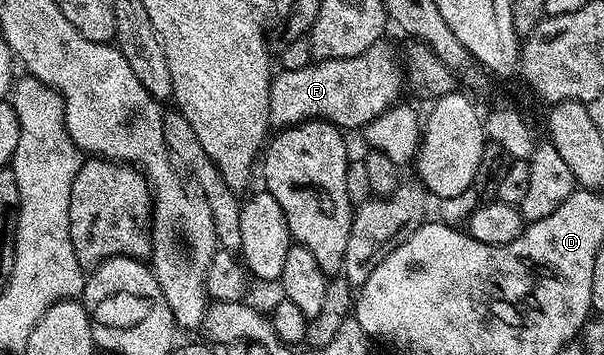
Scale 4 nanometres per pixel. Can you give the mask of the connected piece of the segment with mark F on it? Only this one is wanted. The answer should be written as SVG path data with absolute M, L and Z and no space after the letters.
M386 42L372 44L364 56L317 60L289 66L272 77L269 85L269 119L277 126L292 126L310 118L355 120L365 124L402 99L403 68Z

